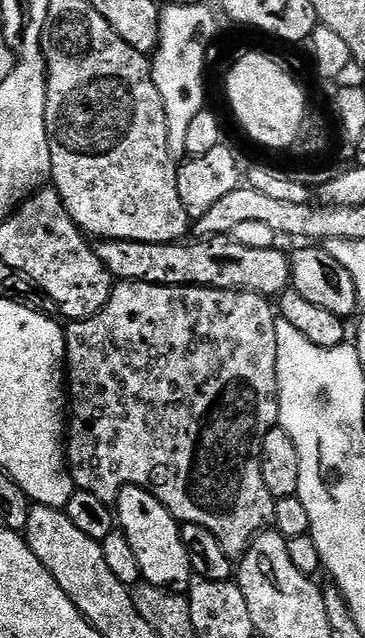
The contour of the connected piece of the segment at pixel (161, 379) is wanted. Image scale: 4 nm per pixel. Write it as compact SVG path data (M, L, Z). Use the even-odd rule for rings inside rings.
M117 282L106 305L89 319L78 319L67 324L66 395L70 400L70 418L66 423L66 458L68 470L77 488L92 493L99 501L115 504L120 488L146 487L170 509L176 522L193 523L210 529L218 537L218 545L233 557L243 556L252 540L274 524L274 505L266 481L262 481L262 441L280 418L280 382L278 381L278 341L276 324L278 311L265 296L253 291L223 291L213 287L167 287L145 283Z

